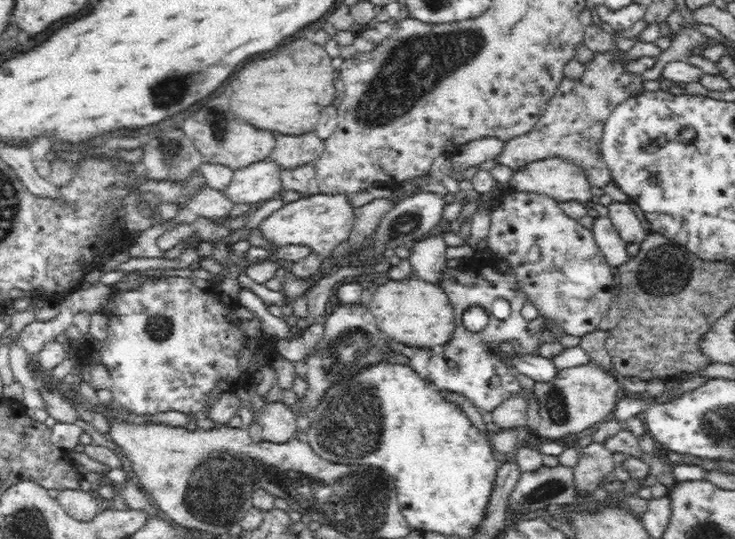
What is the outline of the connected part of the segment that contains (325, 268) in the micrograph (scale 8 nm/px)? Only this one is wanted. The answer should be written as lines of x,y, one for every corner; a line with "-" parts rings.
310,195
308,198
300,198
285,204
284,207
274,211
259,223
258,234
262,240
266,240
270,246
276,246
278,249
294,244
294,246
308,246
318,251
323,257
318,269
318,276
321,278
340,268
341,263
334,258
335,250
352,236
355,226
354,211
355,208
350,205
346,195

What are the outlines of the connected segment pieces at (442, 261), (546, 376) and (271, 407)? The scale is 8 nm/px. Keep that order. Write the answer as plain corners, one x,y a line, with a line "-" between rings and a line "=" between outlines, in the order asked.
426,234
411,242
409,248
410,262
416,267
420,278
424,281
435,282
436,276
439,276
441,270
447,267
445,256
447,245
443,241
443,235
=
519,353
508,365
513,366
518,375
526,375
538,382
552,382
558,378
560,369
555,359
=
282,402
267,404
260,411
258,423
263,428
264,441
284,444
301,437
298,434
295,412

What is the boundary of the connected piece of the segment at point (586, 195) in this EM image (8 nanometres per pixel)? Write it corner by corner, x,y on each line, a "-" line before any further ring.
557,159
540,160
516,169
508,183
518,192
545,196
558,205
567,202
586,204
594,199
584,175

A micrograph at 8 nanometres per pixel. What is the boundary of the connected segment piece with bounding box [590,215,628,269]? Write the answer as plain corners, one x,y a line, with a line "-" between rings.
594,217
590,226
592,236
603,252
607,263
614,269
628,260
627,244
620,238
608,217

